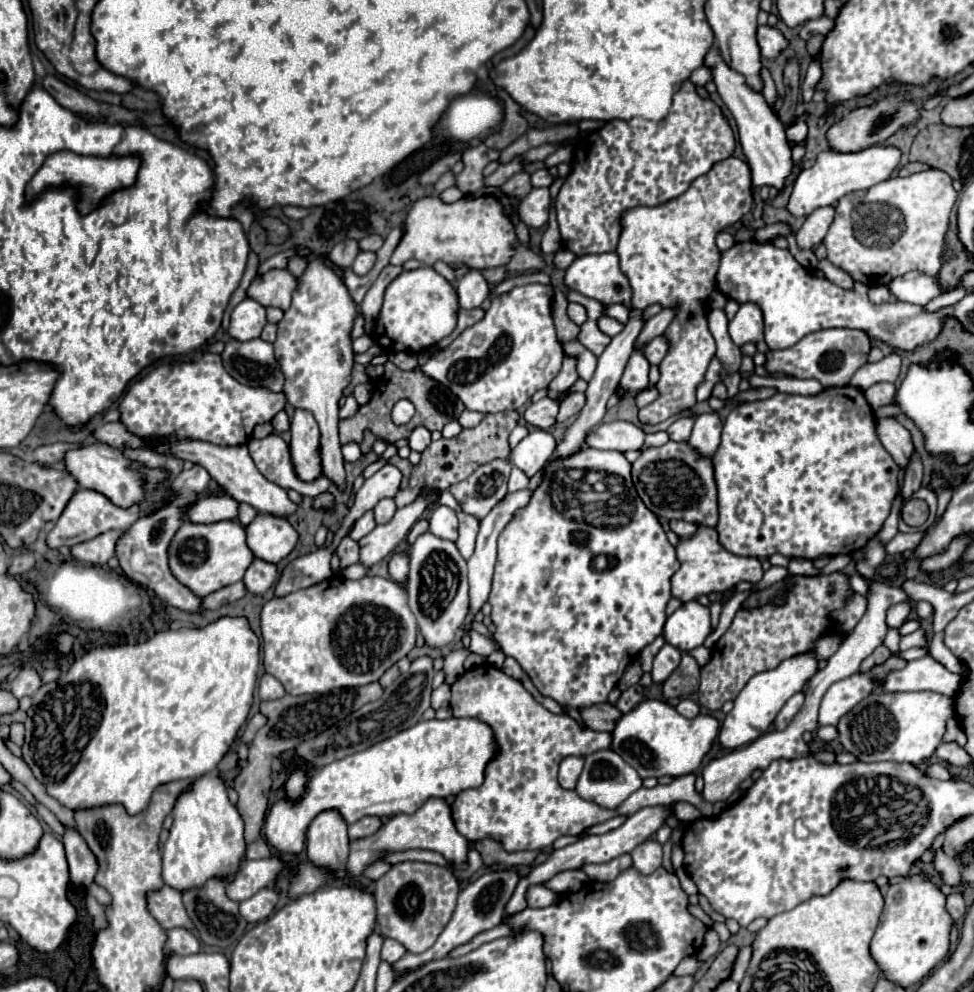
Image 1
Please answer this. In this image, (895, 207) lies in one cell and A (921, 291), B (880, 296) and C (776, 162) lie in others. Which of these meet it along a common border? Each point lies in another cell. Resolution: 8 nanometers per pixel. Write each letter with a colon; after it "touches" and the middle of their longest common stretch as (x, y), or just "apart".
A: touches (908, 272)
B: touches (878, 284)
C: apart

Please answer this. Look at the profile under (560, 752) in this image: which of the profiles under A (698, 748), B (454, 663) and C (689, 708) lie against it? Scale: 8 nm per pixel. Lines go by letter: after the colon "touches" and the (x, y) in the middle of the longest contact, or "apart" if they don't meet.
A: touches (683, 774)
B: touches (458, 677)
C: apart

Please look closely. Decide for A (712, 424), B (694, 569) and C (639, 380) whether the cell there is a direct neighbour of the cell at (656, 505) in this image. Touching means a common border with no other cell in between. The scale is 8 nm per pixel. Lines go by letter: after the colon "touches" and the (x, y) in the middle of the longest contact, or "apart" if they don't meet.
A: touches (697, 450)
B: touches (706, 525)
C: apart

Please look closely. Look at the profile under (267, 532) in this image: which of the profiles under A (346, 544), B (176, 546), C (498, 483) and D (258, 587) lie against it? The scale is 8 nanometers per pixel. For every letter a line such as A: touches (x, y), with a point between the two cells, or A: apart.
A: apart
B: touches (248, 544)
C: apart
D: touches (266, 561)

